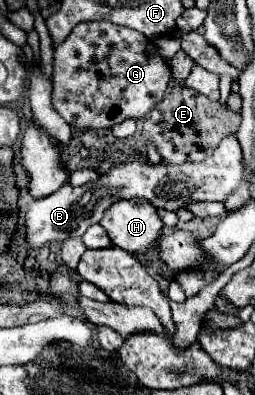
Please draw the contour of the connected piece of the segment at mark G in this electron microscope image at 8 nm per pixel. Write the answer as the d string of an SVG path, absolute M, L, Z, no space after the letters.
M104 20L80 22L72 28L68 38L60 46L54 46L52 106L72 128L106 130L128 118L144 118L152 110L152 106L156 106L156 102L164 98L168 82L170 68L160 58L160 54L156 54L152 40L126 26L116 26Z

